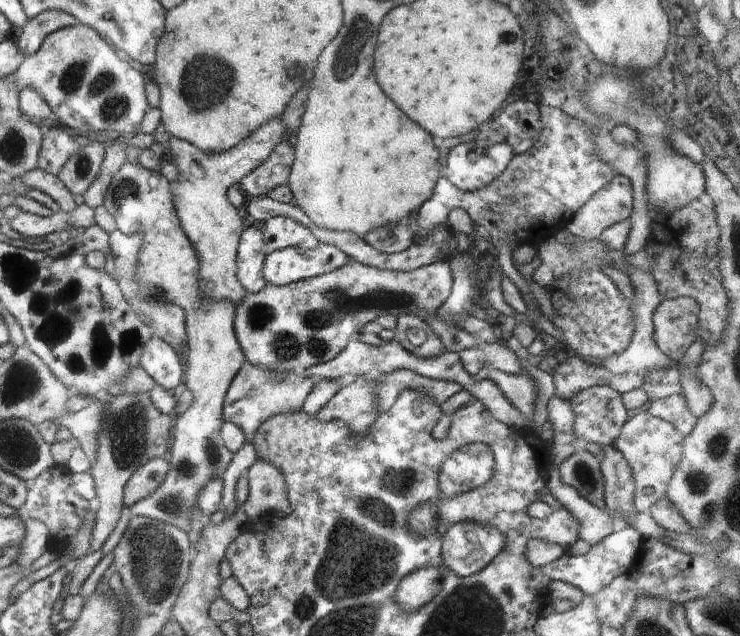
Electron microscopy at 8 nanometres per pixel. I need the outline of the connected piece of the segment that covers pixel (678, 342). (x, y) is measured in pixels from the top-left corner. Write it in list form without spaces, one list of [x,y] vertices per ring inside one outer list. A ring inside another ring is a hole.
[[[690,296],[660,302],[653,314],[657,346],[672,362],[679,361],[697,336],[700,305]]]

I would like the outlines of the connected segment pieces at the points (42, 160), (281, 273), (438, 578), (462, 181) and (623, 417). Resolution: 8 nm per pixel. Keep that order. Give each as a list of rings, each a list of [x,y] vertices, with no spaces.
[[[62,128],[43,131],[38,168],[57,175],[63,164],[80,148],[73,136]]]
[[[319,242],[309,251],[288,247],[267,253],[262,276],[266,284],[282,286],[330,272],[348,259],[344,252],[331,244]]]
[[[428,567],[413,570],[396,587],[395,600],[407,613],[426,606],[440,592],[443,578],[439,568]]]
[[[475,141],[461,143],[449,150],[442,174],[456,188],[472,192],[497,179],[514,155],[512,145],[508,143],[498,143],[485,149]]]
[[[608,385],[593,386],[580,391],[576,396],[569,398],[572,410],[576,416],[574,432],[580,445],[584,440],[594,442],[601,448],[612,445],[620,434],[622,425],[628,420],[628,410],[624,406],[621,394]]]

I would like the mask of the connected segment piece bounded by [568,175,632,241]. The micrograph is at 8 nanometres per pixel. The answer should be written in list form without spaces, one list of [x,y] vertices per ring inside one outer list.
[[[618,175],[580,207],[568,225],[569,231],[586,241],[596,240],[610,226],[627,220],[631,212],[631,180]]]

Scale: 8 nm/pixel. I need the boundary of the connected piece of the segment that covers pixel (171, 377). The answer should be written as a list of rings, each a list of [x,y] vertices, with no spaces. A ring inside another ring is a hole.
[[[152,335],[144,345],[139,364],[165,390],[173,392],[184,381],[177,352],[162,338]]]

